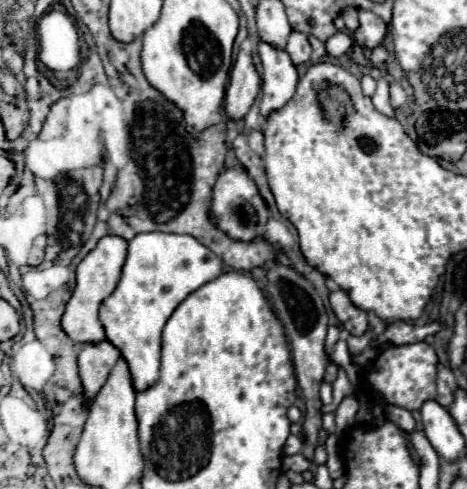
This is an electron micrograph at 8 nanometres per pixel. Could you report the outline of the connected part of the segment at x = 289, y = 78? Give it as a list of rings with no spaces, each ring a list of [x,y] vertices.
[[[260,43],[258,51],[264,65],[264,77],[262,77],[264,95],[260,101],[260,113],[264,117],[270,117],[270,113],[282,109],[292,99],[298,83],[298,71],[292,65],[286,51],[274,49],[268,43]]]

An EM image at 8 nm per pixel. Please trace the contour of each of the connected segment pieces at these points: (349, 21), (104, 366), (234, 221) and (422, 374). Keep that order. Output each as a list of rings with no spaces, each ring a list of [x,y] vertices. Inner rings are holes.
[[[348,7],[348,9],[344,9],[344,11],[340,13],[340,17],[344,19],[344,23],[346,23],[346,27],[348,27],[350,33],[358,27],[358,11],[356,11],[356,9]]]
[[[104,341],[100,345],[82,345],[78,355],[78,371],[82,381],[82,397],[84,397],[84,409],[90,407],[96,393],[108,379],[108,373],[112,371],[112,365],[120,359],[118,349]]]
[[[226,169],[224,175],[220,175],[220,179],[216,181],[212,189],[212,213],[214,213],[216,225],[232,239],[238,239],[238,241],[254,241],[262,237],[266,217],[269,216],[268,207],[258,195],[254,179],[240,169]],[[242,209],[248,209],[250,213],[242,213]]]
[[[426,341],[398,345],[382,351],[376,361],[372,361],[372,371],[364,373],[364,383],[372,385],[374,393],[382,395],[382,401],[388,405],[398,405],[408,411],[420,409],[424,401],[436,399],[436,365],[438,357],[434,347]]]

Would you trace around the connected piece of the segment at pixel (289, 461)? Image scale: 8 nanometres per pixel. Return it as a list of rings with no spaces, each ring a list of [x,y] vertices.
[[[300,453],[298,455],[292,455],[292,457],[284,457],[284,461],[282,461],[282,469],[284,471],[292,469],[296,473],[304,473],[308,467],[310,467],[310,461],[306,461]]]

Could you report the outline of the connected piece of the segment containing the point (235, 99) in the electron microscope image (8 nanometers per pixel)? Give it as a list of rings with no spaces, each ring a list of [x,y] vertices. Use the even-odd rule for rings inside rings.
[[[240,49],[226,89],[226,101],[224,101],[226,113],[234,119],[242,119],[248,113],[250,105],[254,103],[258,91],[260,91],[260,75],[254,69],[252,57],[244,49]]]

